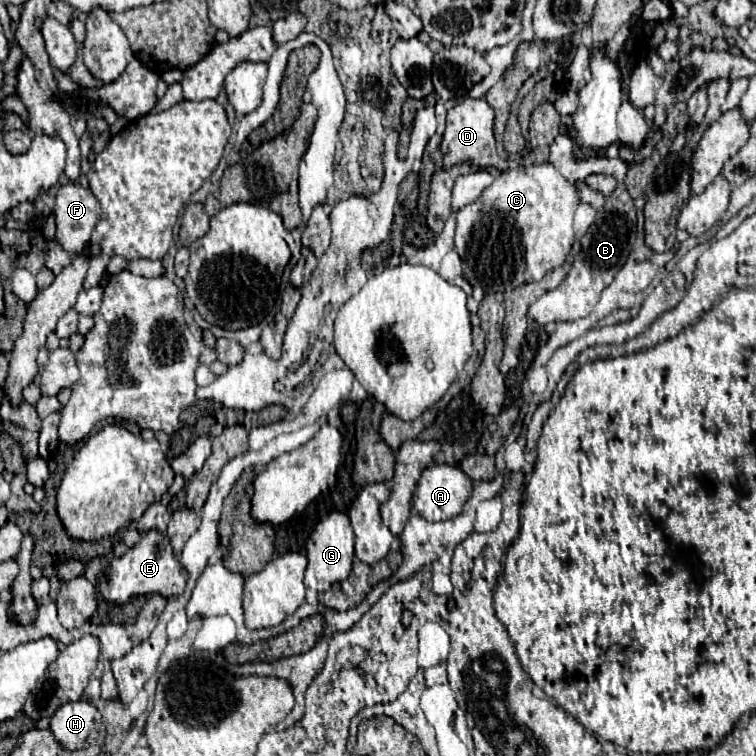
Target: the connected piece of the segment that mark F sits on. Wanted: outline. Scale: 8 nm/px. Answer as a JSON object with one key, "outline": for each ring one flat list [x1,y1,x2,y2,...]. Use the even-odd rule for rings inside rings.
{"outline":[[64,184,56,192,56,240,70,254,80,254,100,218,100,204,80,184]]}

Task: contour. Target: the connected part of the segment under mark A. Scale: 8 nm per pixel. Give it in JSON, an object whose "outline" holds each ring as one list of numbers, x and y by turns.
{"outline":[[434,464,422,472,414,492,416,512,432,522,454,518,472,494,472,480,460,466]]}

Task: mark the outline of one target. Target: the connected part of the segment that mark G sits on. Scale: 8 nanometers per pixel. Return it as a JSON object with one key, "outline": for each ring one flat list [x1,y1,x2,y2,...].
{"outline":[[332,512,326,518,322,518,306,542,306,554,308,554,308,568,304,574,306,588,324,592,334,582,346,580,352,570,352,560,354,560,354,532,352,532,348,514]]}

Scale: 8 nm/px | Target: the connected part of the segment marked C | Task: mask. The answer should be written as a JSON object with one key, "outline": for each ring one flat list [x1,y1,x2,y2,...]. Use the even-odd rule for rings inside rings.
{"outline":[[550,162,502,172,476,202,456,214,456,250,462,258,464,278,472,286,480,282,486,292,512,292,522,284,540,280,548,270,562,266,574,242,572,218,578,204,580,196,576,184,566,180]]}

